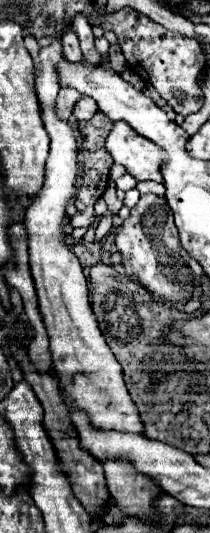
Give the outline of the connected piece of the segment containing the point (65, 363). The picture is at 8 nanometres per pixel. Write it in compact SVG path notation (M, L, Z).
M48 20L44 32L50 42L48 46L40 46L40 70L36 70L34 78L34 92L42 106L42 120L44 128L52 140L50 156L46 160L46 174L40 192L32 198L30 208L24 216L26 240L28 240L28 256L30 256L30 270L34 278L34 286L38 292L40 314L50 338L50 352L54 370L60 374L60 384L64 392L74 400L78 408L88 412L90 420L98 428L118 430L118 432L144 432L144 426L138 418L136 406L128 396L120 364L112 356L108 348L96 316L88 302L88 282L84 278L82 266L66 244L64 232L64 218L66 206L76 194L76 178L78 178L78 140L74 136L74 128L68 120L60 120L56 114L56 96L60 90L56 64L64 60L62 56L62 36L56 30L56 22Z

